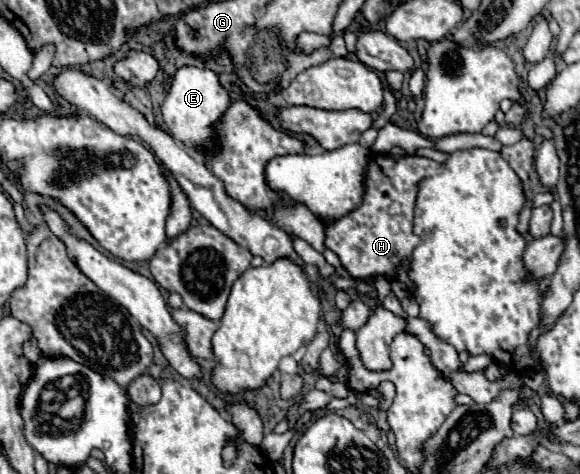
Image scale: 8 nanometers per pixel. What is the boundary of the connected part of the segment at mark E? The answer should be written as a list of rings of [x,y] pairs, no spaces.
[[[182,66],[172,76],[170,90],[166,92],[162,104],[164,124],[170,128],[172,136],[184,142],[188,148],[208,146],[214,140],[214,124],[230,106],[230,96],[220,84],[220,78],[214,70],[204,66]]]

